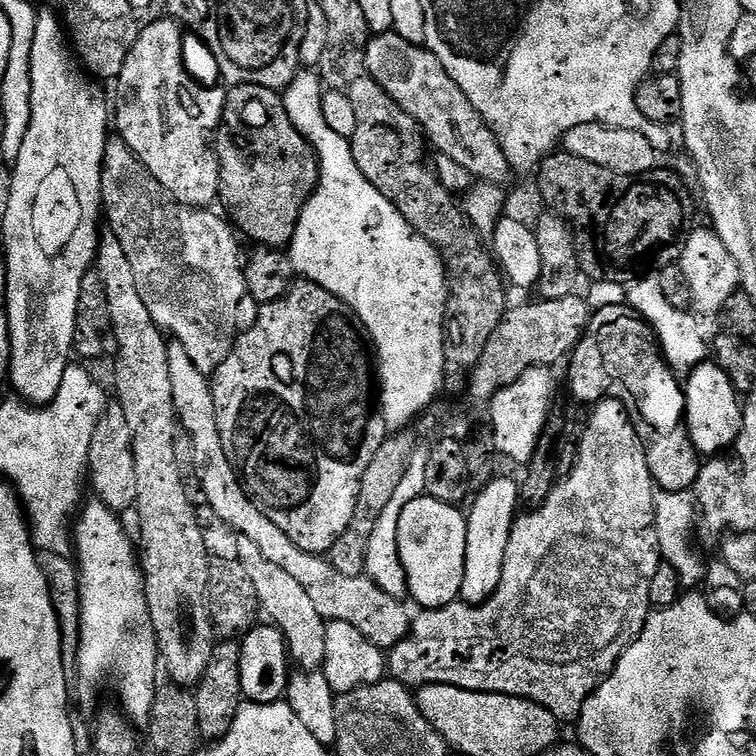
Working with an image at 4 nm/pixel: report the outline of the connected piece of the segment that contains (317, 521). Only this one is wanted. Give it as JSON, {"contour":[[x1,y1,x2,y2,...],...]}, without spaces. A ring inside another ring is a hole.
{"contour":[[297,279,288,293,278,302,260,305,258,320,250,330,239,333,236,344,230,350,226,362,218,366,218,370,211,373,212,393,214,394,214,410,218,414,218,434,222,434,222,446,226,450,226,458,236,468,236,474,240,477,244,492,298,546,298,550,306,550,317,554,327,554,330,546,342,538,342,530,350,526,354,518,354,506,358,502,358,490,362,486,362,474,366,474,366,466,374,459,374,454,388,439,390,429,386,426,384,411,380,408,380,389,378,387,378,361,374,355,372,337,364,328,356,311,346,302,342,302,330,290,318,286,312,280]]}

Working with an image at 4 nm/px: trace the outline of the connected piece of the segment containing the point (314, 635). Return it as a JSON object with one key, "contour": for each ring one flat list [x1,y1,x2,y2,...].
{"contour":[[240,536,237,541,235,559,240,561,246,575,250,577,254,594,260,603,260,612,269,616,265,617,288,643,291,663,307,673,323,669,326,658,326,621,322,614,318,614,314,601,298,582,294,582,294,578,290,578,290,574,286,574,286,570,282,570,282,566,274,566,274,562,270,562,270,558,266,558,266,554,262,554,262,550,250,542,250,538]]}

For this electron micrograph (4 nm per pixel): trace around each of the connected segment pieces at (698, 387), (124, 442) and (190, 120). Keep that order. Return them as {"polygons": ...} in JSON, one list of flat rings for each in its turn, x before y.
{"polygons":[[[706,360,696,368,693,368,687,375,684,382,684,403,685,403,685,427,688,430,688,436,691,438,693,446,697,453,704,456,713,456,730,448,733,441,736,440,741,432,743,407,738,397,738,392,729,380,729,376,725,374,715,361]],[[112,402,105,407,102,418,94,430,94,438,90,438,90,454,88,455,88,472,90,484,96,487,95,495,111,512,117,514,131,513,138,498,138,474,134,470,134,438,130,434,130,422,126,422,126,410,122,410,119,402]],[[163,18,164,20,156,20,153,24,144,24,140,30,139,38,134,42,134,46,130,50,130,54,126,58,126,62,122,66,122,74,115,81,116,87,116,104,114,100,114,128,118,131,119,139,126,142,126,146,135,156,142,162,142,166,146,166,146,170,150,170,150,174,154,174,154,178,158,178,161,186,173,196,179,204,185,204,191,208,208,208,217,203,220,194,220,162,216,159,216,153,213,148,214,133,220,126,220,116,224,113,225,89,220,88,203,88,198,81,192,80,192,76,188,73,188,68,184,65,184,36,181,25,171,18]]]}

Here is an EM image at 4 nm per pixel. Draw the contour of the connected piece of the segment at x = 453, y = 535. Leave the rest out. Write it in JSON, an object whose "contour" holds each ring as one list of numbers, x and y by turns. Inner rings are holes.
{"contour":[[422,495,410,502,398,518,398,554,408,579,408,596,416,599,421,609,445,608,459,597,464,563,466,562,466,534,468,522,465,513,455,504,438,502,434,498]]}

